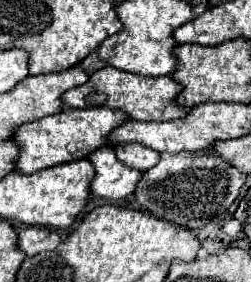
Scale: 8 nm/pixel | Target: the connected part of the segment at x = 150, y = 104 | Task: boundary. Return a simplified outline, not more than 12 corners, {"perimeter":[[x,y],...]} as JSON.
{"perimeter":[[114,67],[64,93],[66,107],[110,107],[136,121],[182,119],[182,85]]}

